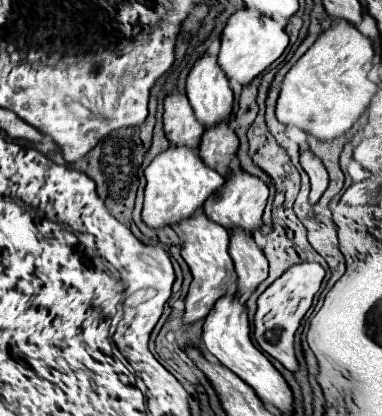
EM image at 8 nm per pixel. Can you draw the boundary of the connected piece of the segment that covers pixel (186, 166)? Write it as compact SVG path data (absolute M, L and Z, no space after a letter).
M169 146L165 152L153 158L153 162L145 168L145 204L143 204L143 220L151 228L161 228L161 226L175 226L177 220L185 220L193 216L203 202L215 194L225 178L207 168L207 164L201 160L197 150L185 148L185 146Z

